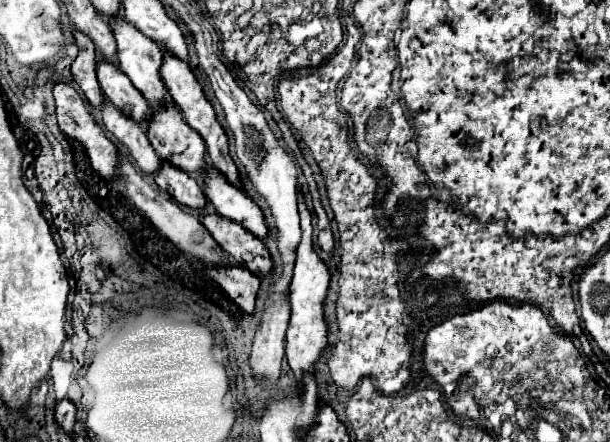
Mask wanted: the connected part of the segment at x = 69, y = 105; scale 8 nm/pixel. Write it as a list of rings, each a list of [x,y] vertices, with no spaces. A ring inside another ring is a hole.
[[[58,82],[52,88],[52,94],[54,94],[54,100],[56,100],[56,114],[58,114],[60,130],[66,136],[78,140],[86,148],[86,152],[90,156],[90,162],[92,162],[96,172],[100,172],[104,178],[112,178],[114,170],[116,170],[116,164],[118,164],[118,150],[116,150],[114,142],[106,136],[106,132],[100,128],[100,124],[92,118],[92,114],[84,106],[84,100],[78,96],[78,92],[72,86],[68,86],[64,82]]]

